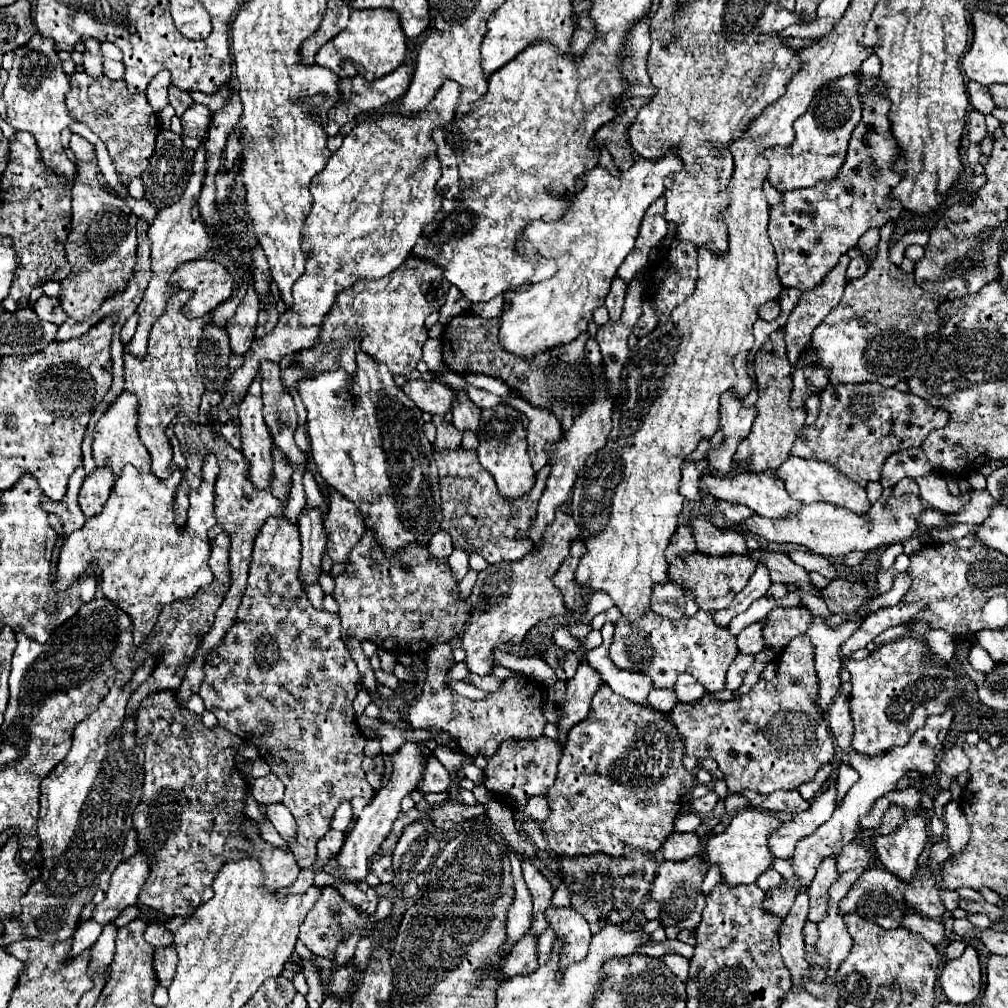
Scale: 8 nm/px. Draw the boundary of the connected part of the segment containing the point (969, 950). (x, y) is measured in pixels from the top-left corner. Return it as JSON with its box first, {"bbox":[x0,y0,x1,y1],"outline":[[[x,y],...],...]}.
{"bbox":[939,946,981,1005],"outline":[[[967,946],[963,956],[947,962],[939,982],[949,1001],[959,1005],[975,1002],[981,994],[981,968],[975,948]]]}

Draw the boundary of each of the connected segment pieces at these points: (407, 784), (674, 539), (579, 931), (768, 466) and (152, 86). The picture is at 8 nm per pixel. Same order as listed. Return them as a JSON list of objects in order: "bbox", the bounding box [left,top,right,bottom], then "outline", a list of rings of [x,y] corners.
[{"bbox":[337,742,425,884],"outline":[[[407,742],[405,746],[399,748],[397,754],[393,754],[393,772],[391,772],[387,784],[375,794],[373,802],[367,808],[363,808],[363,812],[359,814],[359,818],[355,822],[355,828],[349,832],[349,836],[347,836],[341,852],[337,854],[337,864],[341,868],[341,872],[343,872],[343,876],[349,882],[357,884],[357,882],[363,882],[367,878],[371,858],[375,854],[379,854],[381,844],[389,836],[389,832],[393,828],[393,822],[397,820],[397,816],[401,812],[401,800],[403,800],[403,796],[407,796],[409,792],[413,792],[417,788],[417,784],[421,782],[423,760],[425,760],[423,752],[413,742]]]},{"bbox":[667,524,695,562],"outline":[[[679,524],[677,530],[671,536],[671,544],[667,546],[667,560],[673,562],[677,554],[681,552],[693,552],[695,550],[695,538],[689,524]]]},{"bbox":[545,908,591,974],"outline":[[[547,908],[545,918],[549,926],[555,930],[555,940],[563,946],[559,950],[559,974],[573,962],[579,962],[587,956],[587,948],[591,942],[591,930],[585,918],[573,908]]]},{"bbox":[735,328,805,472],"outline":[[[783,328],[775,330],[769,340],[757,350],[755,354],[755,374],[757,374],[757,382],[759,382],[759,414],[755,418],[755,424],[747,436],[747,440],[743,440],[743,444],[739,444],[737,454],[735,454],[735,464],[747,464],[747,468],[751,472],[765,472],[765,470],[777,470],[789,456],[791,446],[795,442],[795,436],[799,432],[799,428],[803,428],[805,424],[805,410],[791,410],[789,408],[789,396],[793,390],[793,372],[791,372],[791,364],[787,360],[787,350],[785,350],[785,340],[783,340]]]},{"bbox":[145,70,171,114],"outline":[[[161,70],[147,86],[145,94],[147,94],[147,102],[151,104],[151,108],[155,110],[155,114],[159,114],[167,104],[167,88],[171,84],[171,74],[167,70]]]}]

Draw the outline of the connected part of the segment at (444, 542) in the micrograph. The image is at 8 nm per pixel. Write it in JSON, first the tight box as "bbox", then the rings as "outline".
{"bbox":[429,530,453,560],"outline":[[[439,530],[439,532],[431,538],[429,556],[431,556],[433,560],[447,560],[451,552],[453,552],[451,536],[447,536],[447,532],[441,532],[441,530]]]}

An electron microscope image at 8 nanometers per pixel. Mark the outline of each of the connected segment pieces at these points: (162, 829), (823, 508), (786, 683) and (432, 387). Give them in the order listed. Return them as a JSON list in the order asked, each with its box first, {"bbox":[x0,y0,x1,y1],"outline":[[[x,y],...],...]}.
[{"bbox":[133,690,299,914],"outline":[[[159,690],[151,692],[139,708],[137,716],[137,744],[145,752],[145,782],[143,796],[139,806],[133,812],[133,828],[137,832],[137,848],[151,856],[151,868],[147,876],[147,884],[143,884],[139,892],[139,900],[165,914],[193,914],[199,904],[207,902],[213,896],[213,880],[219,868],[225,862],[237,862],[241,858],[259,860],[267,892],[275,892],[295,882],[299,874],[299,866],[295,864],[293,854],[287,848],[275,848],[267,844],[259,836],[257,824],[245,816],[245,798],[247,798],[247,782],[239,768],[235,768],[235,754],[241,748],[243,740],[223,728],[215,726],[213,730],[205,728],[201,718],[189,710],[183,710],[175,702],[175,692]]]},{"bbox":[739,496,923,558],"outline":[[[901,496],[901,498],[881,498],[871,506],[871,512],[867,516],[855,516],[855,512],[847,512],[845,508],[835,508],[833,504],[823,502],[811,502],[803,504],[795,516],[787,518],[763,518],[759,514],[753,514],[751,518],[739,522],[739,528],[745,532],[753,532],[757,536],[767,538],[769,542],[791,542],[801,544],[809,548],[813,554],[821,554],[825,558],[839,558],[845,556],[851,550],[873,550],[879,546],[905,542],[917,532],[917,516],[923,512],[921,498],[917,496]]]},{"bbox":[669,634,835,794],"outline":[[[807,634],[803,636],[797,636],[795,640],[789,642],[789,646],[779,654],[779,664],[777,664],[777,674],[771,682],[767,680],[759,680],[751,692],[747,696],[741,696],[739,700],[729,700],[729,702],[717,702],[717,700],[711,700],[711,698],[703,698],[703,702],[699,704],[677,704],[673,708],[673,712],[669,714],[669,718],[673,720],[673,724],[679,728],[679,734],[683,736],[683,742],[685,742],[685,754],[691,754],[695,758],[707,758],[711,756],[717,764],[719,764],[719,770],[725,774],[725,782],[727,782],[727,790],[729,794],[739,794],[739,792],[745,792],[745,790],[753,790],[753,792],[759,792],[759,794],[771,794],[775,790],[797,790],[803,782],[809,782],[813,780],[815,772],[827,764],[833,756],[835,756],[835,744],[833,744],[833,738],[831,738],[831,732],[825,724],[825,718],[819,716],[819,708],[815,708],[815,692],[817,692],[819,684],[817,684],[817,676],[815,676],[815,668],[813,668],[813,648],[811,648],[811,640]]]},{"bbox":[401,380,453,414],"outline":[[[407,380],[401,390],[415,402],[415,406],[423,412],[429,414],[447,414],[451,412],[451,400],[453,400],[453,390],[449,390],[449,386],[431,380]]]}]

